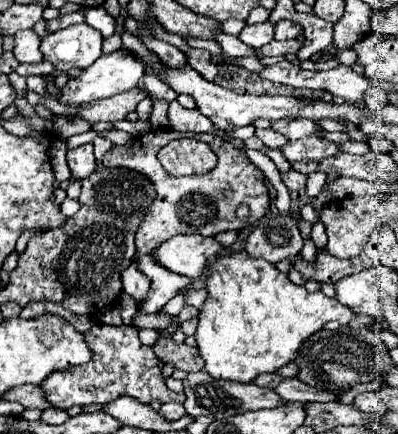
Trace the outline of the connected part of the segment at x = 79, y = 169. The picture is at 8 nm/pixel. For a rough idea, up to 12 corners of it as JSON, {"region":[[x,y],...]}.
{"region":[[93,144],[67,152],[71,176],[87,178],[97,170]]}

